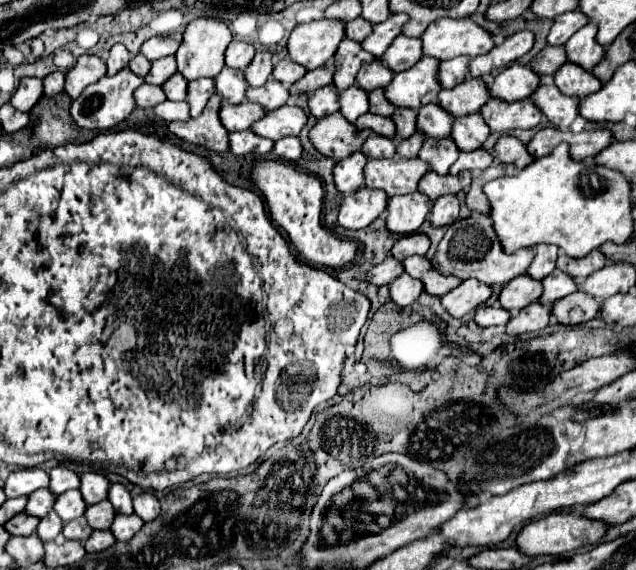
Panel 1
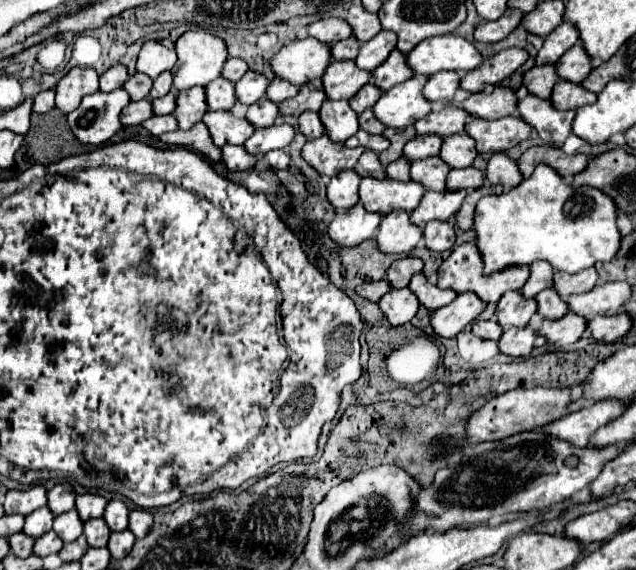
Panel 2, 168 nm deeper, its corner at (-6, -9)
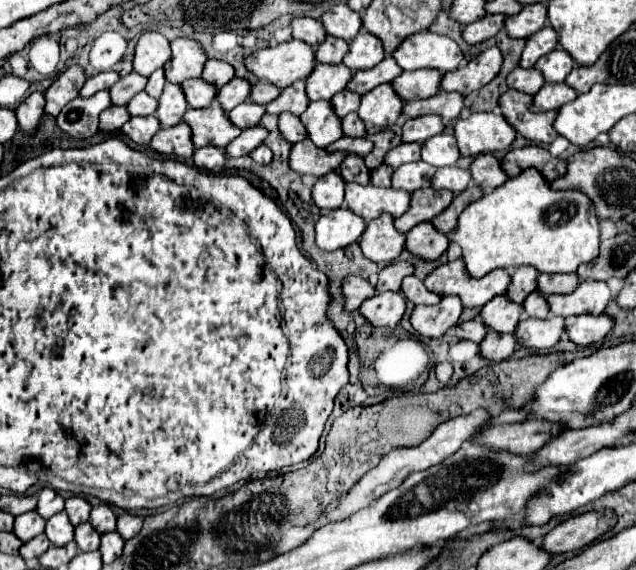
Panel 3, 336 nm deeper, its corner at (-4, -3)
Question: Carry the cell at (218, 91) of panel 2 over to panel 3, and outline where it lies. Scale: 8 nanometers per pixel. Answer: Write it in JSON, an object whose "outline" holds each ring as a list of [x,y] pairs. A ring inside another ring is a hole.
{"outline":[[[188,79],[182,85],[182,91],[186,95],[186,101],[192,109],[200,109],[200,107],[208,107],[212,105],[212,101],[216,99],[216,87],[208,85],[206,81],[200,79]]]}

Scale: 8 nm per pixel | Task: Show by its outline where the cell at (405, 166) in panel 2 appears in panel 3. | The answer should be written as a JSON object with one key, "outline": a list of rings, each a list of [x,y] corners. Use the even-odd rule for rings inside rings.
{"outline":[[[380,165],[370,173],[370,183],[376,187],[390,187],[390,177],[392,177],[392,169],[388,169],[386,165]]]}

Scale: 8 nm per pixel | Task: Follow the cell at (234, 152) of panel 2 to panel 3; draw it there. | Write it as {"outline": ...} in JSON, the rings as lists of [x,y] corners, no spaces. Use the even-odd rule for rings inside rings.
{"outline":[[[212,145],[208,147],[200,147],[194,151],[192,155],[192,163],[194,167],[202,169],[202,171],[208,171],[208,173],[220,173],[224,163],[226,163],[226,157],[224,157],[224,149],[216,149]]]}

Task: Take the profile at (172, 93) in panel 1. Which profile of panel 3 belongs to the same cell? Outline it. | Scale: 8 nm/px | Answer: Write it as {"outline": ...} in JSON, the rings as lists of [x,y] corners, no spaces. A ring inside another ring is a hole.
{"outline":[[[142,91],[140,95],[136,95],[136,97],[132,97],[128,101],[126,109],[128,109],[130,115],[154,115],[154,111],[156,111],[156,99],[148,97],[148,93]]]}

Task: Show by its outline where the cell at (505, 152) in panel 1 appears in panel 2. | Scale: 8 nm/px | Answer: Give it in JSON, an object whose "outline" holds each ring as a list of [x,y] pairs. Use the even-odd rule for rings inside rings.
{"outline":[[[494,153],[488,161],[486,167],[486,179],[492,185],[504,185],[506,189],[516,187],[518,183],[522,183],[522,173],[518,169],[518,163],[514,159],[510,159],[506,153]]]}

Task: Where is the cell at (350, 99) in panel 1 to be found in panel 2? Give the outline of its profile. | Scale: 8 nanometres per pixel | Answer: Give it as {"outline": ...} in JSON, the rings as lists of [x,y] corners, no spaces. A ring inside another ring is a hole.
{"outline":[[[326,101],[320,109],[320,119],[332,141],[346,141],[360,129],[358,115],[348,101]]]}

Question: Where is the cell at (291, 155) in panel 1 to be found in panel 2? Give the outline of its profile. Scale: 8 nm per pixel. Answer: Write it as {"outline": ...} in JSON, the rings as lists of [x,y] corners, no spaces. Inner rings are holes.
{"outline":[[[276,149],[276,151],[270,151],[264,155],[264,159],[268,161],[268,165],[272,169],[288,169],[290,167],[290,155],[282,149]]]}

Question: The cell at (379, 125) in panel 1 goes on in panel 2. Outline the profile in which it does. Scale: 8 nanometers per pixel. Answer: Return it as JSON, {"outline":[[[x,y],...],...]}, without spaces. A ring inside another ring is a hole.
{"outline":[[[358,131],[356,139],[358,139],[358,145],[372,149],[372,151],[378,151],[378,153],[382,153],[390,145],[390,141],[384,135],[370,135],[366,131]]]}

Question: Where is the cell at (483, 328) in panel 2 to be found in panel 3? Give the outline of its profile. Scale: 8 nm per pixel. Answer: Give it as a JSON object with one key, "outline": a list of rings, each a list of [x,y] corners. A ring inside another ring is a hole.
{"outline":[[[472,319],[472,321],[464,321],[460,325],[454,327],[454,335],[458,339],[468,339],[468,341],[474,341],[474,343],[480,343],[484,339],[484,323],[480,319]]]}

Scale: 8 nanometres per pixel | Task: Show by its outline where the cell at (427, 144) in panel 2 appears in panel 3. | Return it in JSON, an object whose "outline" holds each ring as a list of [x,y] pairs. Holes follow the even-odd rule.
{"outline":[[[400,143],[398,147],[390,149],[384,157],[384,165],[398,169],[404,163],[420,161],[420,143]]]}

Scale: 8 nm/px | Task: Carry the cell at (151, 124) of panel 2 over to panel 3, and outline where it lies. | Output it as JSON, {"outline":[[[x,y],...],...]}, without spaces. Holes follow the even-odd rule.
{"outline":[[[148,115],[148,117],[130,117],[130,121],[126,121],[120,131],[126,137],[130,137],[134,143],[148,145],[158,129],[160,129],[160,125],[158,125],[156,117]]]}

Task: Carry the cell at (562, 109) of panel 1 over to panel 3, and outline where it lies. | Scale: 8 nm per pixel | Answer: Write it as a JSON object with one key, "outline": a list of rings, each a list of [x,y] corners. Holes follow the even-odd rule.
{"outline":[[[508,89],[500,95],[498,105],[502,109],[504,119],[528,141],[534,143],[552,143],[558,133],[552,127],[556,111],[548,113],[528,113],[528,105],[532,105],[532,97],[520,91]]]}

